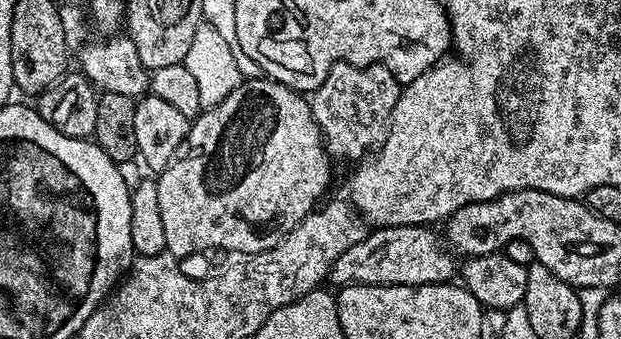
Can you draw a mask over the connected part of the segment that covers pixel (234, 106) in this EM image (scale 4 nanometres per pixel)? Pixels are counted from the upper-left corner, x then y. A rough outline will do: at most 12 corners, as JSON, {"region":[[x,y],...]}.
{"region":[[243,79],[157,177],[166,251],[275,248],[332,157],[303,93]]}

